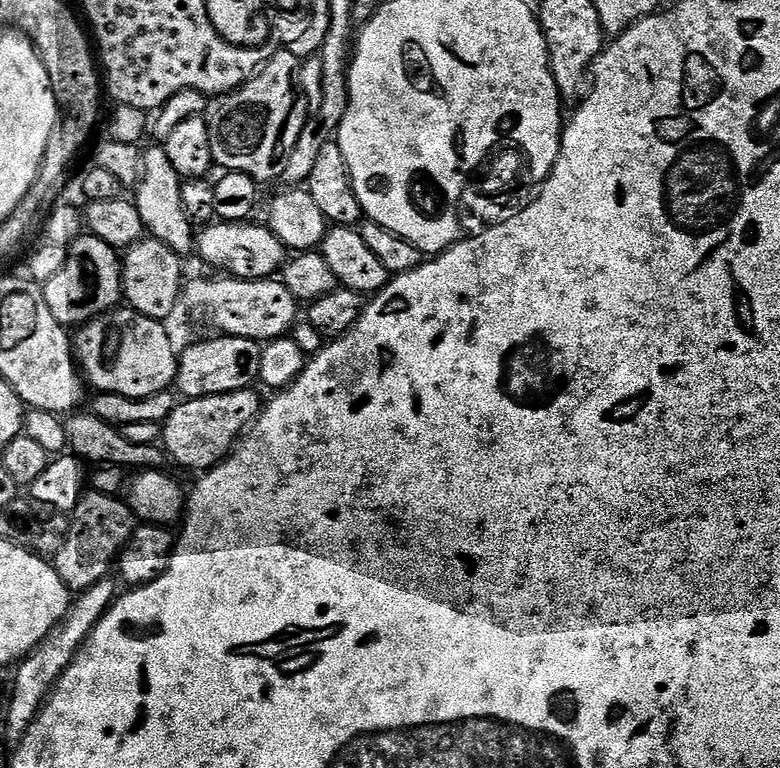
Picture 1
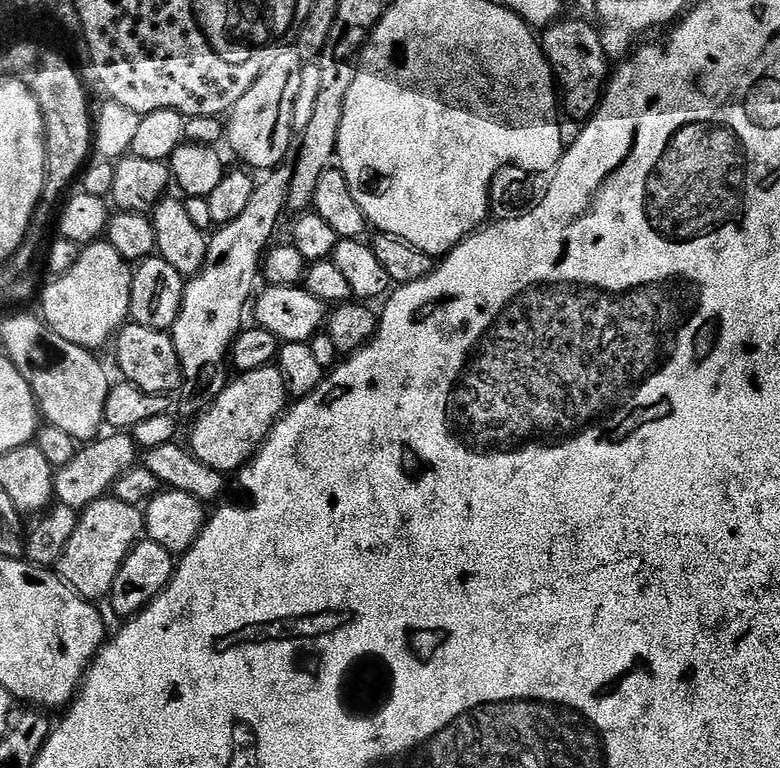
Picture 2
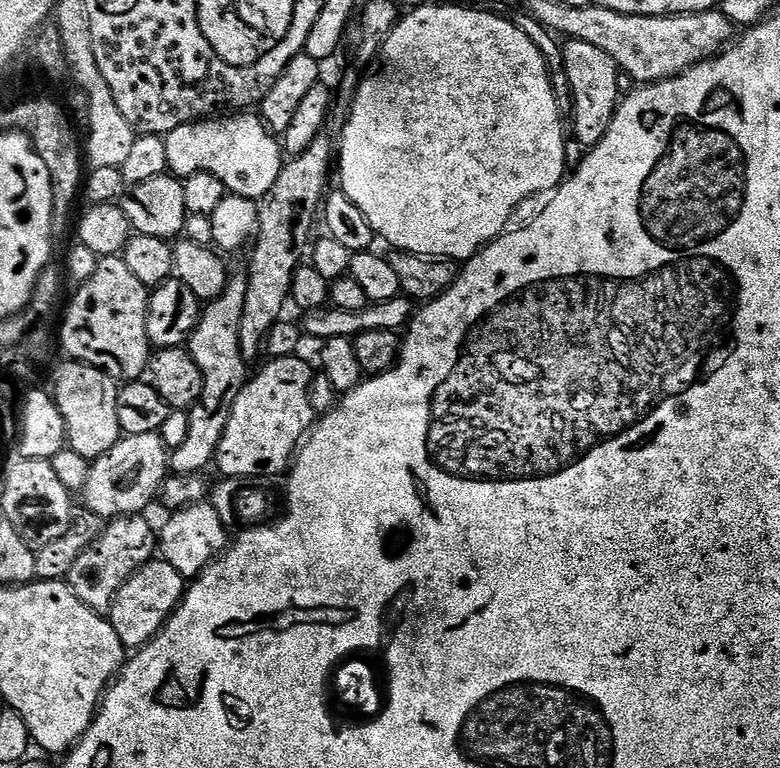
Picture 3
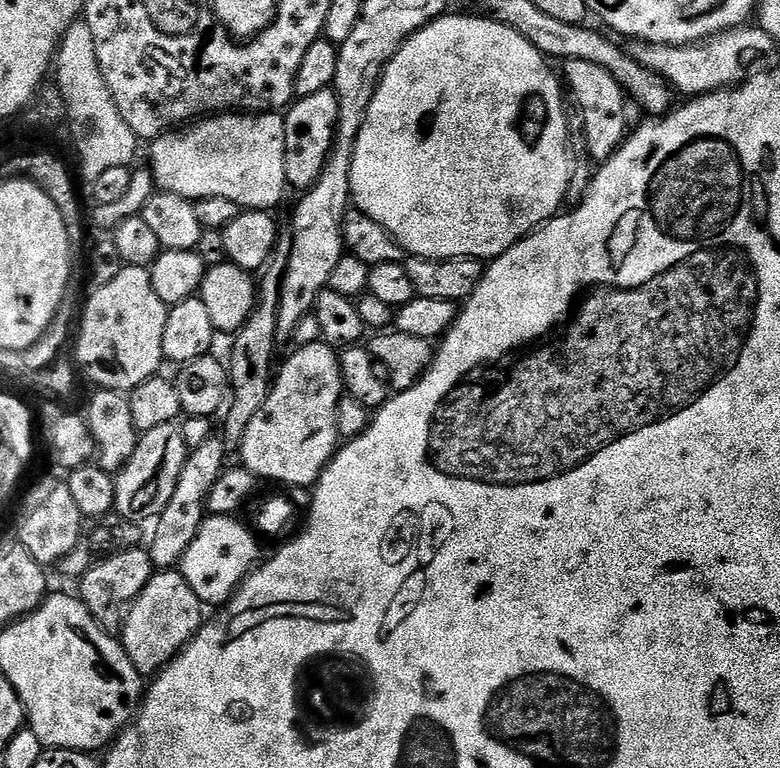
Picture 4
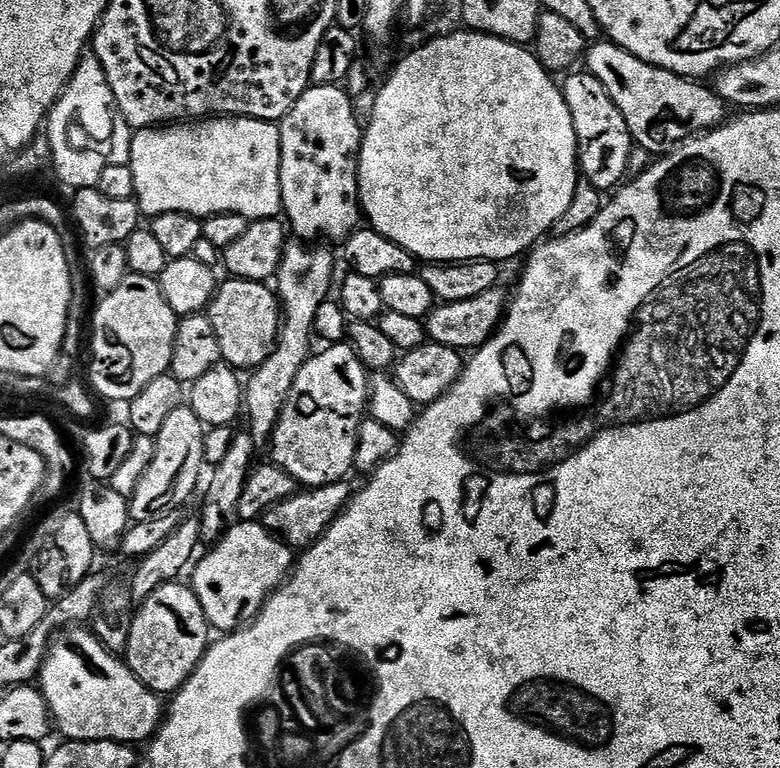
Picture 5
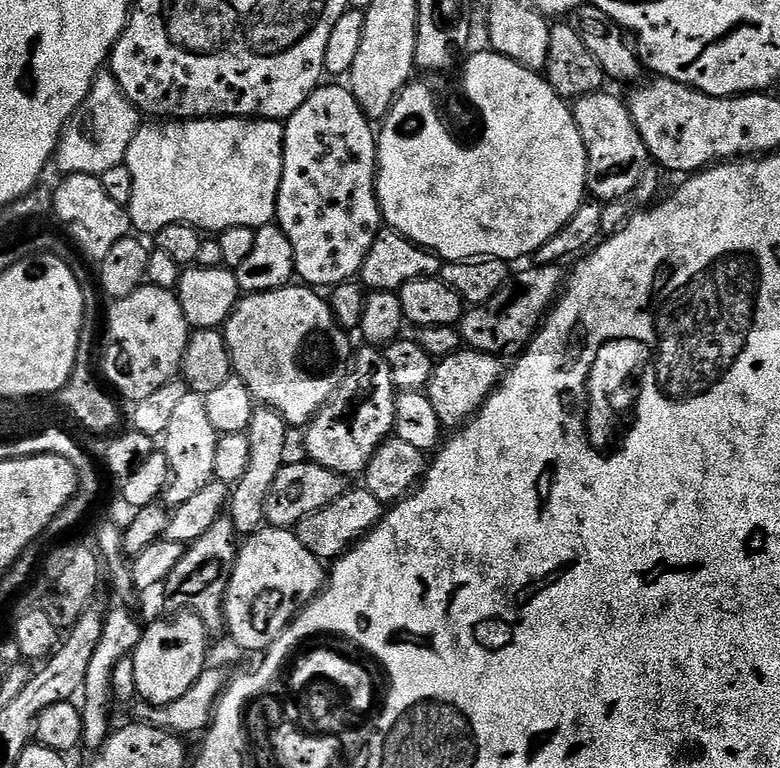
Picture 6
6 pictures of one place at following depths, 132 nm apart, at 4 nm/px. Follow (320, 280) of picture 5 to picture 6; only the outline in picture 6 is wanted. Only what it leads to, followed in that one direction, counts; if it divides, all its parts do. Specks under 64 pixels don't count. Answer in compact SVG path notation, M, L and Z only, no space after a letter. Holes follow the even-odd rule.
M267 406L253 407L246 433L249 440L249 456L245 473L231 489L226 509L227 515L241 537L247 538L252 533L260 531L264 524L266 494L270 490L278 470L286 462L284 447L288 444L288 432L290 432L289 425L285 424L284 419L273 408Z

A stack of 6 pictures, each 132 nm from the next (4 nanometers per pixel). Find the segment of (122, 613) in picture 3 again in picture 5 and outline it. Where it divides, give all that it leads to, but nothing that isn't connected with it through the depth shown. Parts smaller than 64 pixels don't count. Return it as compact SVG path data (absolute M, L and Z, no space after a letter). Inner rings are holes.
M184 582L163 584L135 609L126 649L128 668L150 691L175 694L194 674L210 647L210 625L196 593Z

